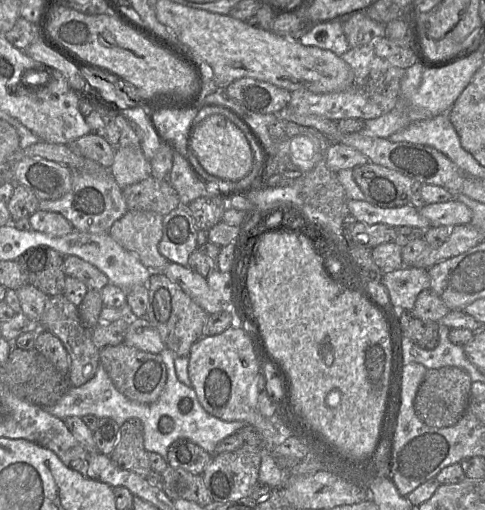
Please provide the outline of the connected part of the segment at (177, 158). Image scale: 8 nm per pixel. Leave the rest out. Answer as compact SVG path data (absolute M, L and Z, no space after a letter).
M175 150L169 182L178 193L181 206L187 206L199 197L218 197L217 187L202 179L193 170L188 160Z

